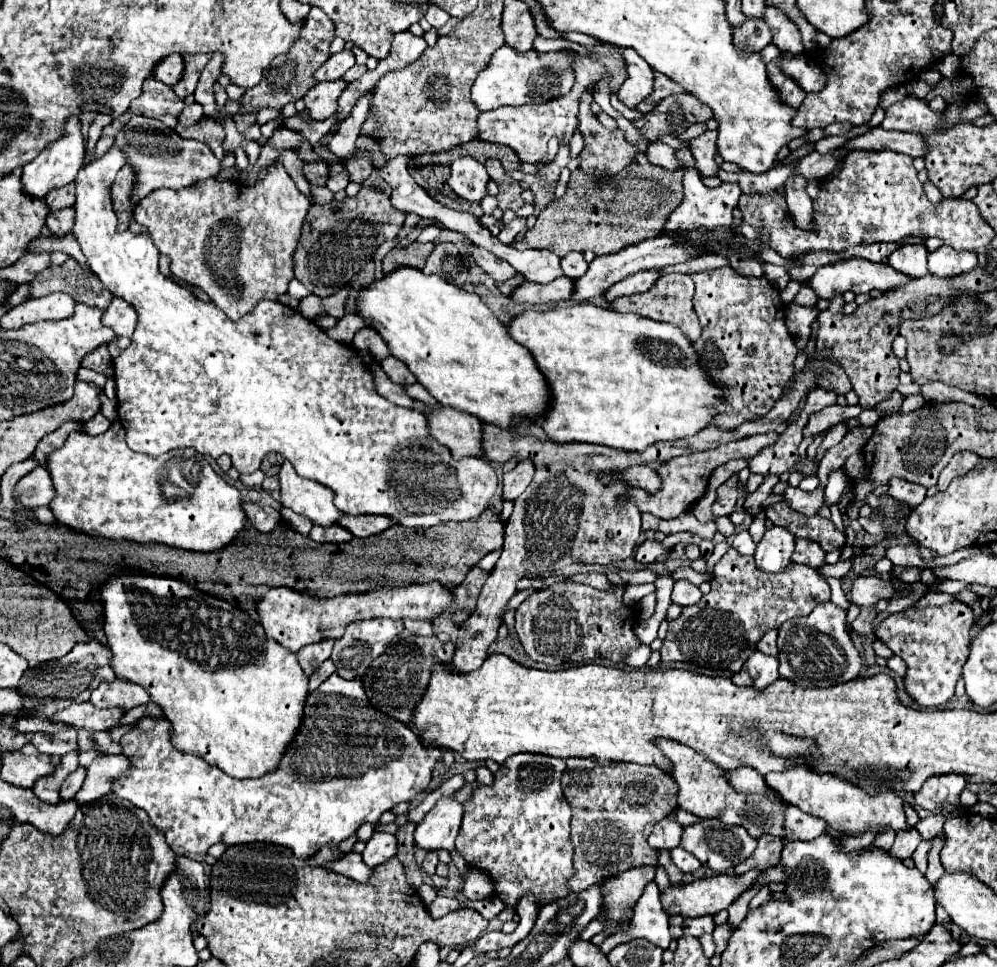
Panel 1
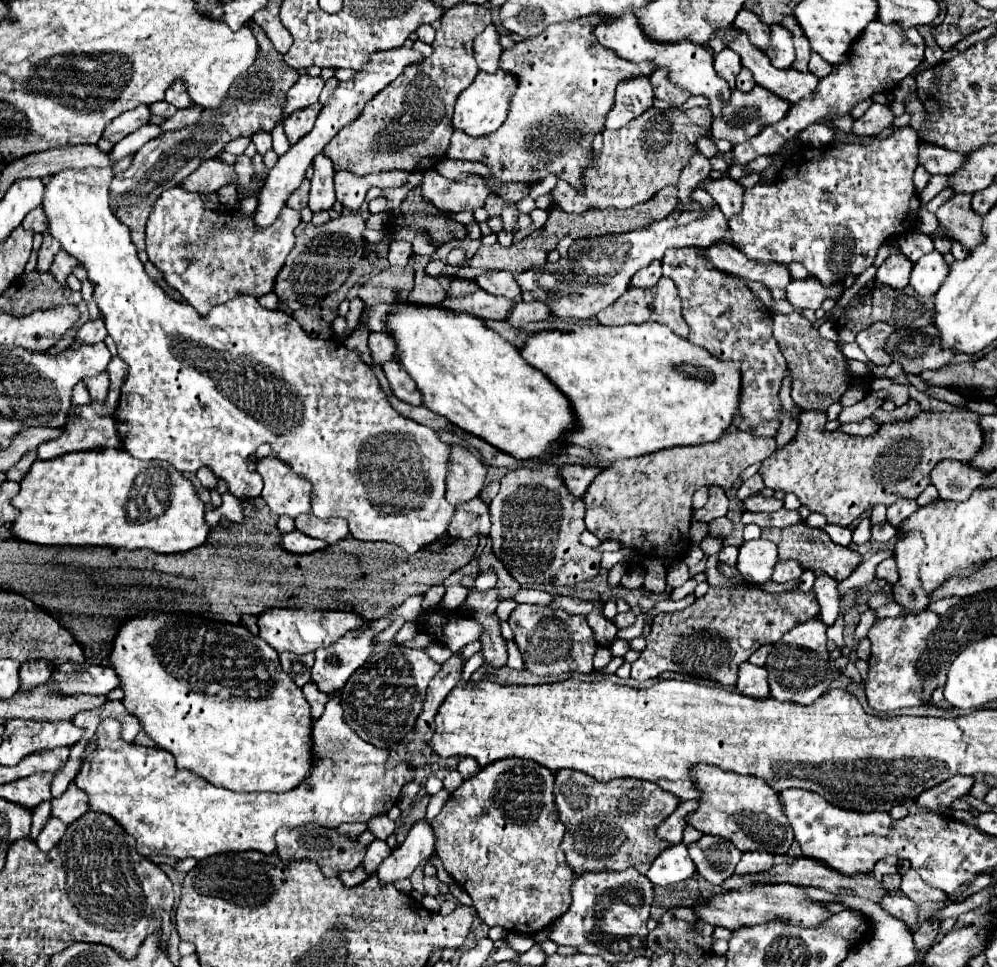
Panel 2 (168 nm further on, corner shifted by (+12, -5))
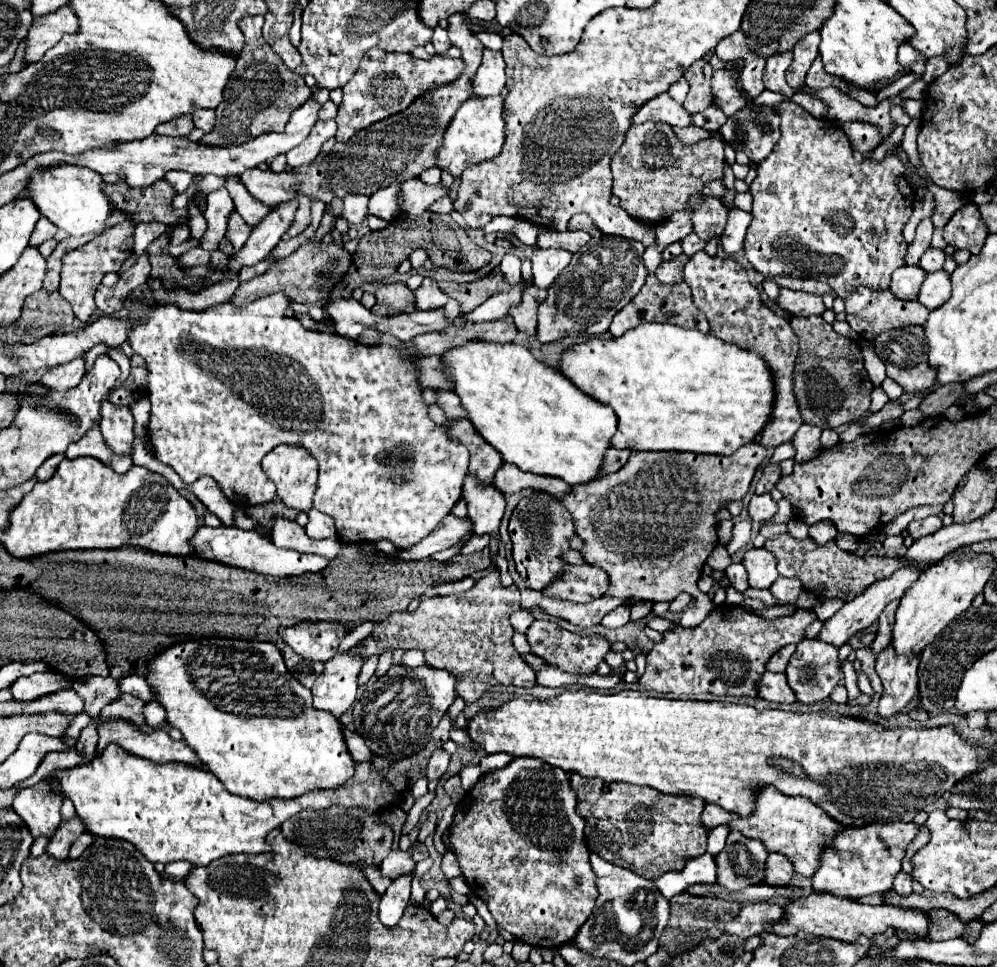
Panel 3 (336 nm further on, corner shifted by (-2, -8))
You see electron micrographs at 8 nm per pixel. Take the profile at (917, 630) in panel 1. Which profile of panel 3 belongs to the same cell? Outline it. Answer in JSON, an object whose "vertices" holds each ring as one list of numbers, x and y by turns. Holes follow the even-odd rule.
{"vertices":[[892,645,886,647,876,659,876,673,882,679,884,693,878,703,878,715,890,717,900,713,918,695,918,663,920,657,898,655]]}

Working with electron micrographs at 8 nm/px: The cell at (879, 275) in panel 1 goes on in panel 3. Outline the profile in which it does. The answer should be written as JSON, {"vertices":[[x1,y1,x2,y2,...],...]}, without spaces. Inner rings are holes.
{"vertices":[[780,289,778,307,796,317,822,315,826,311,826,305,820,295,806,293,806,291,792,291,792,289]]}

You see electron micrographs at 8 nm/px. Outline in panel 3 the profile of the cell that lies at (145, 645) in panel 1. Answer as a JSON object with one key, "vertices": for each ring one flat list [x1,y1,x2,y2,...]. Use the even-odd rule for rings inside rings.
{"vertices":[[202,637,202,639,190,639,190,641,180,641,174,643,170,647,166,647,164,651,160,651,158,655,154,655,148,661,148,673,146,673,146,681,152,687,154,699,166,709,166,723,170,727,176,727,182,735,184,735,184,743,198,755,198,759,202,761,202,765,212,771,222,785,240,797,248,797,248,799,256,799,256,801,266,801,272,797,278,799,294,799,300,797,308,791,314,789,332,789,332,787,340,787,344,785,344,781,348,781,354,775,354,761,352,755,344,743,344,737,340,733,340,723,338,719,328,713,328,711,320,711,312,705,312,693,310,689,306,689,304,685,300,685,290,671,286,669,284,657,280,653,280,649,274,643,264,643,264,641,244,641,244,639,220,639,220,637]]}

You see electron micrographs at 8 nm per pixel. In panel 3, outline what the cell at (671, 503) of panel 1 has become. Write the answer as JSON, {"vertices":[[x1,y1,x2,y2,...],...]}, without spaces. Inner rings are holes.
{"vertices":[[752,441,740,447,736,453,724,457,724,455,706,455,706,453,680,453,680,451,642,451,632,453,628,463,612,473,604,475,600,479,594,479,584,485,576,485,572,495,562,497,562,503,568,507,578,537,584,539,586,547,582,549,584,559,590,565,596,565,604,569,610,577,610,589,608,595,616,597,620,603,610,601,592,601,588,605,574,605,574,603,560,603,558,599,544,597,537,604,550,615,564,617,570,623,586,629,602,621,606,613,616,609,624,603,636,603,636,601,674,601,678,593,686,591,694,599,704,597,700,589,696,587,696,581,702,575,702,565,706,563,708,555,718,543,716,535,716,519,714,513,724,507,732,499,744,499,748,493,748,487,752,483,752,477,760,463,766,459,768,451,760,443]]}

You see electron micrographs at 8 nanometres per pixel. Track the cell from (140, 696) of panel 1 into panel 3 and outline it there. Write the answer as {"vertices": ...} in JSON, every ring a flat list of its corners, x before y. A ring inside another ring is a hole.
{"vertices":[[112,719,100,725,98,753,102,753,108,743,118,743,122,749,130,751,132,755,140,755,154,763,180,761,180,763,202,767,200,759,196,759,196,753,192,753,192,749,184,741,172,741,164,729,140,731,136,727,138,725,128,719]]}

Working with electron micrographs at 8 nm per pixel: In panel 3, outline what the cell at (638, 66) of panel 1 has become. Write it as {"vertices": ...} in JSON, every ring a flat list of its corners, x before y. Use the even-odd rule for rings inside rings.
{"vertices":[[668,93,656,95,654,99,646,101,632,115,632,125,642,125,646,121,664,121,676,127,686,127,692,123,690,113,680,103,676,103]]}

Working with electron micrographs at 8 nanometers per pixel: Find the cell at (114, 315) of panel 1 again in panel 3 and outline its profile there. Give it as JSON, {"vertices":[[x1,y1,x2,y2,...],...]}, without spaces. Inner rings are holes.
{"vertices":[[86,353,68,363,48,369,46,375,40,379,40,385,64,391,64,389,76,387,80,383,80,379,84,377,84,373,86,373]]}

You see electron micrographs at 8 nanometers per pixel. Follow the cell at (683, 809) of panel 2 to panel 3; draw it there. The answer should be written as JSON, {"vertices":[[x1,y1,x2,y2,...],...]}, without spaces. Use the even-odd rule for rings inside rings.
{"vertices":[[706,805,702,815,700,815,700,821,702,821,702,827,706,831,712,831,714,827,722,825,722,823,728,823,732,819,738,819,738,815,732,815,728,811,724,811,722,807,716,807,716,805]]}

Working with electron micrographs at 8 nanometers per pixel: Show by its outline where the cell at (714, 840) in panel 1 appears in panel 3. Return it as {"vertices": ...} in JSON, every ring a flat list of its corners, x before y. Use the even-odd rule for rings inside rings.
{"vertices":[[730,833,726,847,714,857,718,867,718,883,728,891,744,889,746,885,764,881,764,865,768,851,756,839,740,833]]}

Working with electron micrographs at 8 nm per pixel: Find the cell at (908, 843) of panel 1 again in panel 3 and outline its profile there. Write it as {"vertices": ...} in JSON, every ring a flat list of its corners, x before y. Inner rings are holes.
{"vertices":[[900,871,896,877,894,877,894,887,892,887,896,893,900,895,908,895,912,893,912,877,904,871]]}

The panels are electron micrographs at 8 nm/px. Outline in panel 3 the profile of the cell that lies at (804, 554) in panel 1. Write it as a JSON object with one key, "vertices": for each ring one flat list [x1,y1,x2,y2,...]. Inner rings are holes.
{"vertices":[[778,577,772,585,772,595,778,599,778,603,794,603,798,593,802,591,802,583,798,577]]}

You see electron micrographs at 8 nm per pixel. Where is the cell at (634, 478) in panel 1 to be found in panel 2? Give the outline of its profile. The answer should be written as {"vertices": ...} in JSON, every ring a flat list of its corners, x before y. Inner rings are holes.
{"vertices":[[564,464,560,474,562,480,566,484,566,488,570,488,570,494,574,496,584,496,586,488,590,486,590,482,596,478,596,474,600,474,602,468,596,466,580,466,580,464]]}

